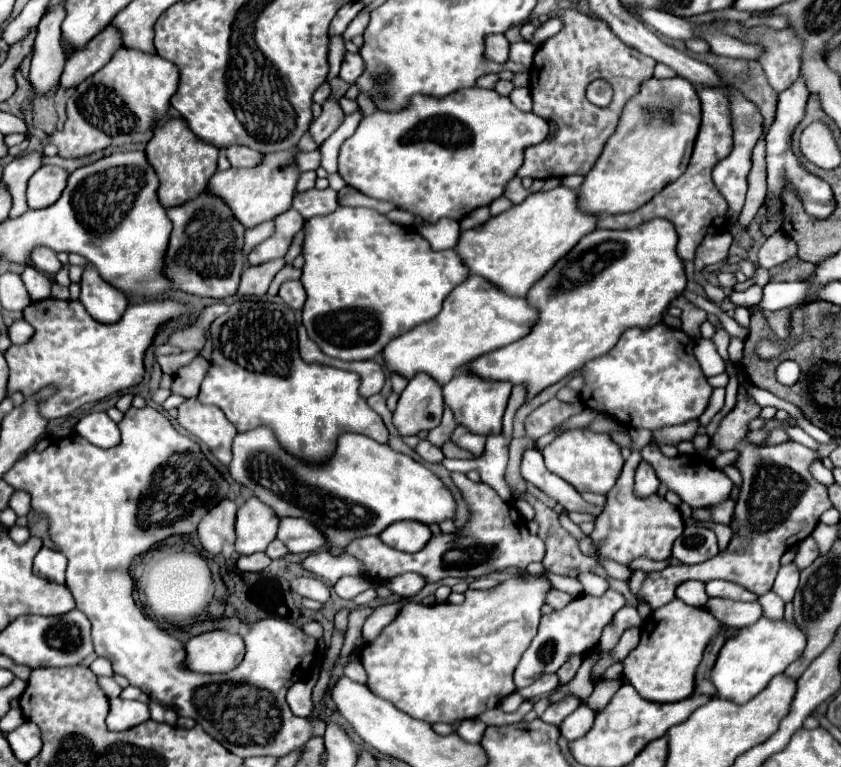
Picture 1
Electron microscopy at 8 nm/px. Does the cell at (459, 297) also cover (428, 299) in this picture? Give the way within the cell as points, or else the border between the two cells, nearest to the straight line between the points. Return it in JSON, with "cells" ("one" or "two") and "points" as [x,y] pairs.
{"cells":"two","points":[[406,332],[435,318],[440,313],[446,296],[456,286],[465,282],[469,276]]}

